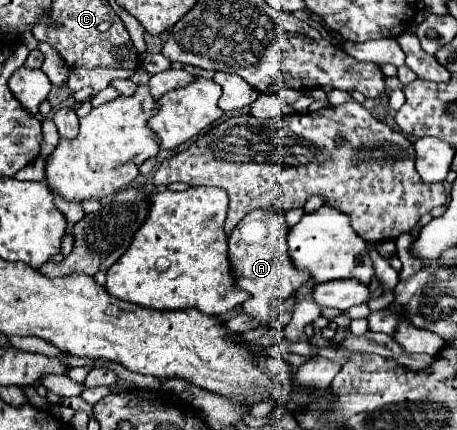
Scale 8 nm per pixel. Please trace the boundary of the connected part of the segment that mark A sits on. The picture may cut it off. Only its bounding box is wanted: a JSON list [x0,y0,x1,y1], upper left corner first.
[228,209,310,327]

